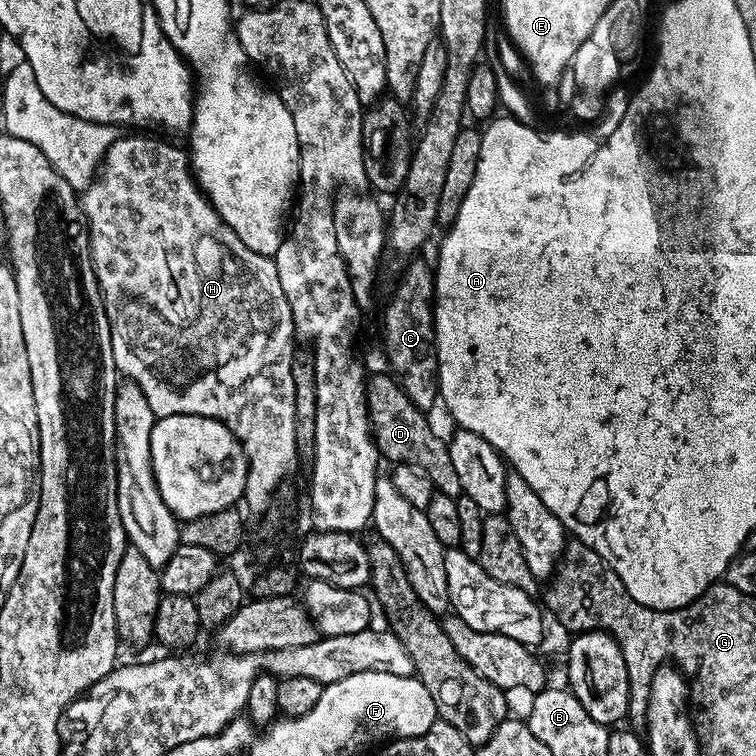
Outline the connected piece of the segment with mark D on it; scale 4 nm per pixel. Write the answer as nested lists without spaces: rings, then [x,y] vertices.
[[[381,370],[377,376],[369,375],[368,381],[368,417],[372,427],[372,437],[376,449],[385,461],[392,460],[393,465],[409,464],[428,477],[433,489],[439,495],[457,497],[461,495],[458,474],[450,459],[448,441],[432,429],[425,413],[401,390],[396,377]]]

